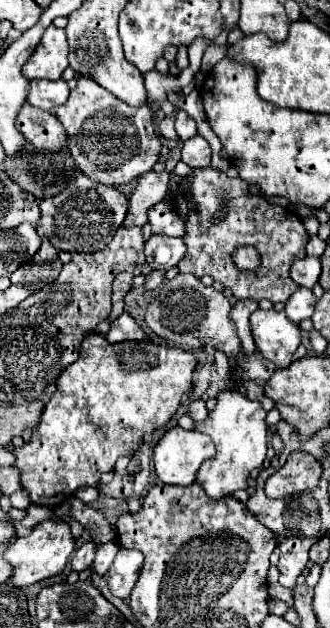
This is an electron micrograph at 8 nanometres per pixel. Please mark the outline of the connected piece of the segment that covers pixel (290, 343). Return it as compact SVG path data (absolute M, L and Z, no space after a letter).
M256 310L250 316L250 328L252 328L252 336L254 336L254 344L258 348L258 352L262 352L262 356L270 362L276 364L276 368L286 368L292 362L292 354L296 352L296 348L300 346L300 328L298 324L290 322L286 318L284 312L276 312L272 310Z

